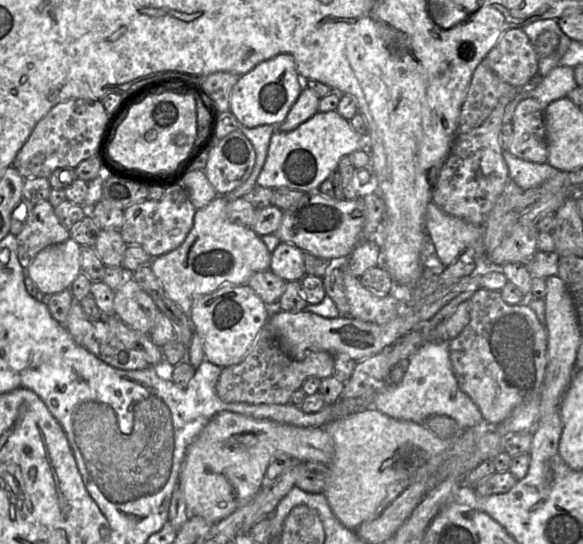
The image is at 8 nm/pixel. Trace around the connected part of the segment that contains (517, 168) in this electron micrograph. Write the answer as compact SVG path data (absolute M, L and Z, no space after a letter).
M503 150L503 158L507 164L509 177L520 188L527 190L534 188L553 178L559 170L546 163L533 163L513 156Z

